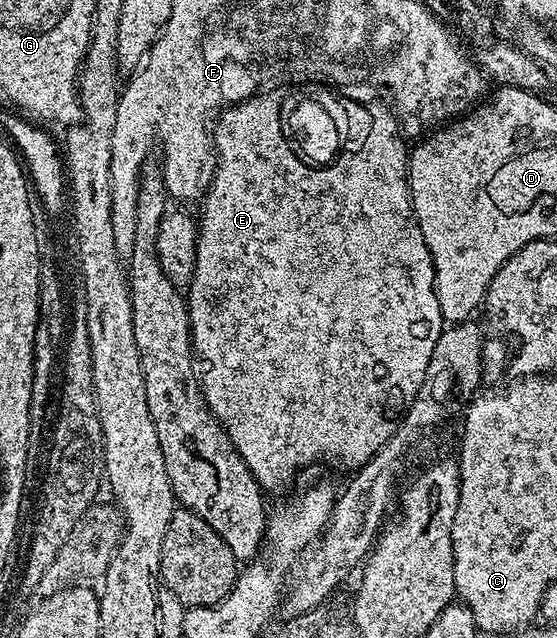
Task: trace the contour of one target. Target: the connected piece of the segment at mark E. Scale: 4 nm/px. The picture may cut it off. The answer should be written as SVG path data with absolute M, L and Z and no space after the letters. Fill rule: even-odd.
M264 93L221 110L214 123L214 169L212 181L202 195L204 207L198 213L196 263L192 282L186 288L186 301L195 357L208 365L202 370L204 403L220 421L226 436L230 436L242 460L246 460L246 468L250 468L260 489L271 492L286 489L299 470L316 461L347 472L355 472L366 465L394 435L405 410L422 388L435 344L446 323L438 308L432 257L412 215L412 197L408 194L410 150L404 147L405 139L398 129L397 119L371 114L356 102L336 102L332 114L327 114L323 104L316 102L296 110L304 130L288 130L291 116L284 114L274 95Z

